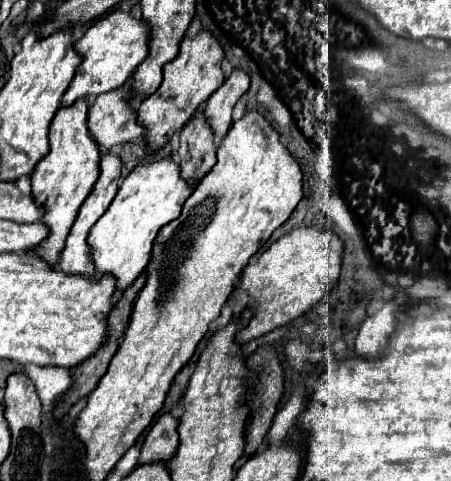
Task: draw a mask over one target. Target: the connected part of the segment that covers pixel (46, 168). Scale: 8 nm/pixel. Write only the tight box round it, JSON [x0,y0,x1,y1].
[31,100,99,264]

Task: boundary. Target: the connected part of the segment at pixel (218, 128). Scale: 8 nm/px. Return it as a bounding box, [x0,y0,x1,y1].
[205,68,249,140]

